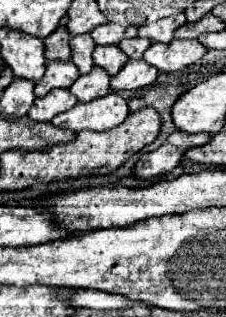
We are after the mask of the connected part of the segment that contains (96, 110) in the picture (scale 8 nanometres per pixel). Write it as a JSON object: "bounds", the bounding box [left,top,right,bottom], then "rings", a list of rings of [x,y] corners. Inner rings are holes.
{"bounds":[51,94,129,132],"rings":[[[107,94],[87,104],[79,102],[75,108],[55,116],[51,122],[57,128],[69,128],[73,132],[81,132],[81,130],[103,132],[125,122],[127,116],[129,116],[127,102],[119,94]]]}

